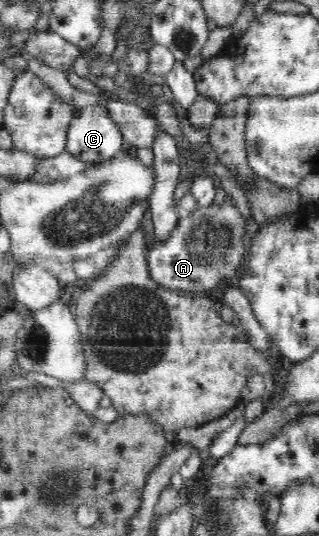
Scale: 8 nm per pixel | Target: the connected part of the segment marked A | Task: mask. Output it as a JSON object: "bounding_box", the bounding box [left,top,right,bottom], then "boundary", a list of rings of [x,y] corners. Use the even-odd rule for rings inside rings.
{"bounding_box":[146,197,249,299],"boundary":[[[229,197],[222,205],[213,204],[207,207],[198,207],[197,211],[182,215],[171,236],[165,241],[157,241],[152,248],[147,250],[146,257],[152,279],[165,289],[178,293],[202,294],[219,299],[225,286],[234,284],[237,287],[239,284],[238,272],[249,254],[243,245],[244,232],[243,215],[239,213]]]}

